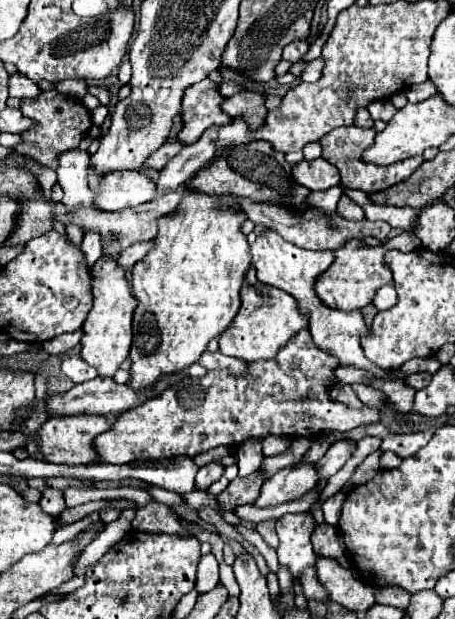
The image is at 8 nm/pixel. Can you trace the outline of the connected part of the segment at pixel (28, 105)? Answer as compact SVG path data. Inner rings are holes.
M44 91L36 99L24 99L20 111L28 115L30 119L36 121L36 127L30 131L22 133L22 143L16 147L18 153L30 155L38 163L56 169L56 155L66 149L78 147L80 139L90 131L92 121L90 121L90 111L82 105L80 99L60 95L56 91Z

